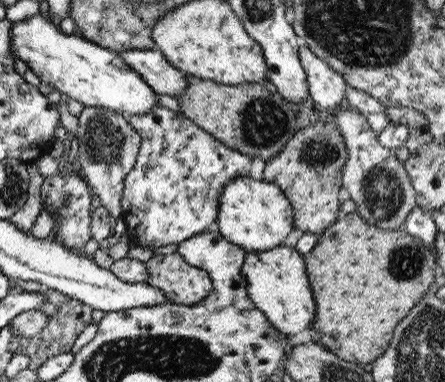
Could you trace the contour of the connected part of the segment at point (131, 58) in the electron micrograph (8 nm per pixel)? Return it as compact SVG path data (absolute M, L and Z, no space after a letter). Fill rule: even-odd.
M156 49L123 50L116 54L155 94L177 98L187 86L187 75L175 70Z

